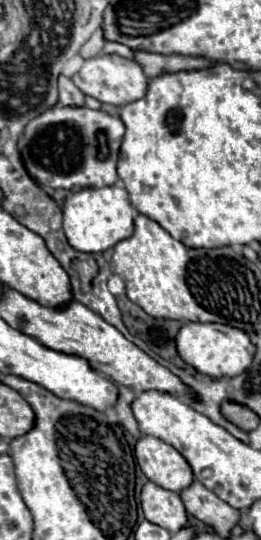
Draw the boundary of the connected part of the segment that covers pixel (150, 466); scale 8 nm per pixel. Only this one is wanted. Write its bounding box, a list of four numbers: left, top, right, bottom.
[135,436,195,492]

